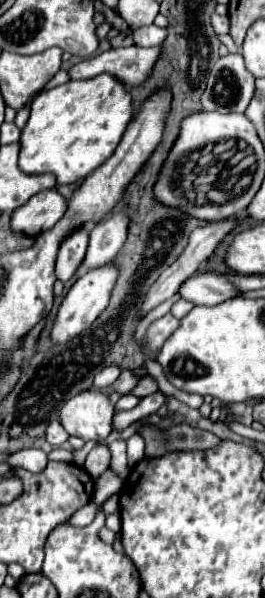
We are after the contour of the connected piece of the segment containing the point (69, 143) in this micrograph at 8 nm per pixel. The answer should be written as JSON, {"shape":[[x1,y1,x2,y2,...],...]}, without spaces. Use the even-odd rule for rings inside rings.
{"shape":[[108,73,48,89,30,103,30,119,20,131,18,167,28,175,52,173,56,187,84,181,114,153,130,119,130,91]]}

